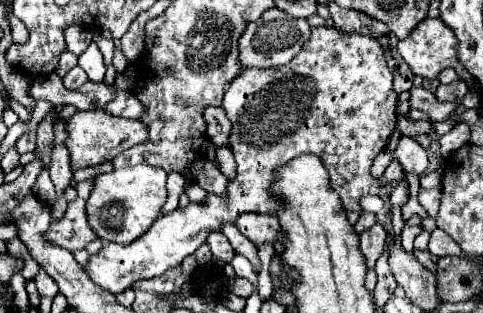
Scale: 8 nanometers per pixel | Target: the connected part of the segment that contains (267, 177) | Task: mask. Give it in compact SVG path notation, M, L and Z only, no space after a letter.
M332 26L312 28L312 38L302 46L292 62L268 70L246 68L238 78L232 80L228 92L224 94L224 110L232 122L230 146L238 164L236 178L228 182L228 198L208 194L204 204L188 204L186 208L178 208L166 216L160 216L146 234L128 246L106 244L100 254L90 256L86 266L88 276L104 290L120 294L126 288L132 288L136 280L154 278L164 274L168 268L180 266L186 256L190 256L206 242L208 232L220 230L222 222L234 222L244 212L268 214L270 210L276 210L278 202L268 194L274 170L300 154L318 154L330 174L330 184L338 192L344 210L360 212L360 196L380 192L380 184L376 178L372 178L370 166L374 158L386 148L388 138L398 124L396 106L398 96L392 88L392 72L386 66L384 50L376 38L364 34L342 36L340 30Z

